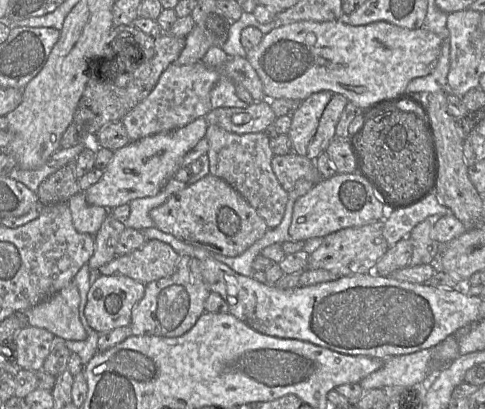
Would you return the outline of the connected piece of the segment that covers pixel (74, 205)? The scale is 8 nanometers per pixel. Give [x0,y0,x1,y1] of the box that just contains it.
[67,191,109,236]

